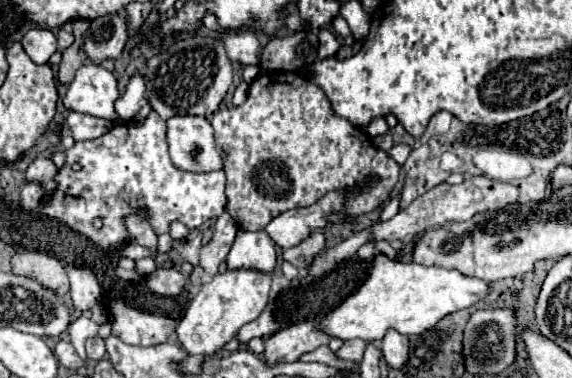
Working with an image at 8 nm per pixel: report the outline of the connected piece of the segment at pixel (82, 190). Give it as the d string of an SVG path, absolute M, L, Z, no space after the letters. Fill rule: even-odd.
M154 110L142 122L120 124L96 140L74 142L72 148L64 150L64 154L66 154L66 162L58 170L58 176L54 176L56 190L52 190L48 200L40 206L40 214L54 218L58 222L64 222L68 228L88 236L102 250L108 250L112 244L126 244L130 240L130 232L126 228L126 216L130 214L144 216L156 234L164 234L164 232L170 232L170 224L174 220L186 224L188 228L198 228L206 220L218 218L226 208L226 194L224 194L226 174L222 170L182 172L180 168L174 168L168 154L168 144L166 144L166 120L162 120ZM74 162L82 166L80 172L72 170ZM96 218L104 222L100 230L94 228L92 224Z

